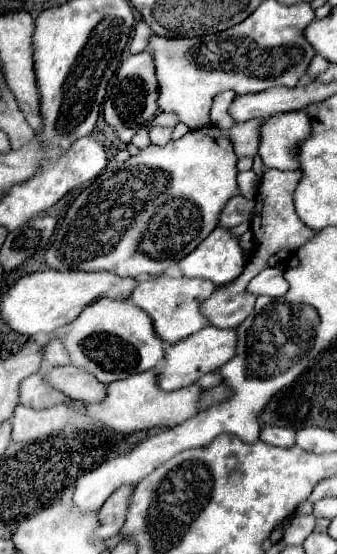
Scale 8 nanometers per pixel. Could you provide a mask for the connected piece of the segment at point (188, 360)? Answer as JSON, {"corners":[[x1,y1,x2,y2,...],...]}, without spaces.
{"corners":[[203,328,201,332,185,338,181,344,167,346,167,356,161,366,161,376,159,384,165,390,179,390,183,386,189,386,197,382,201,376,221,368,225,362,229,362,235,356,237,348,237,330,235,328]]}

